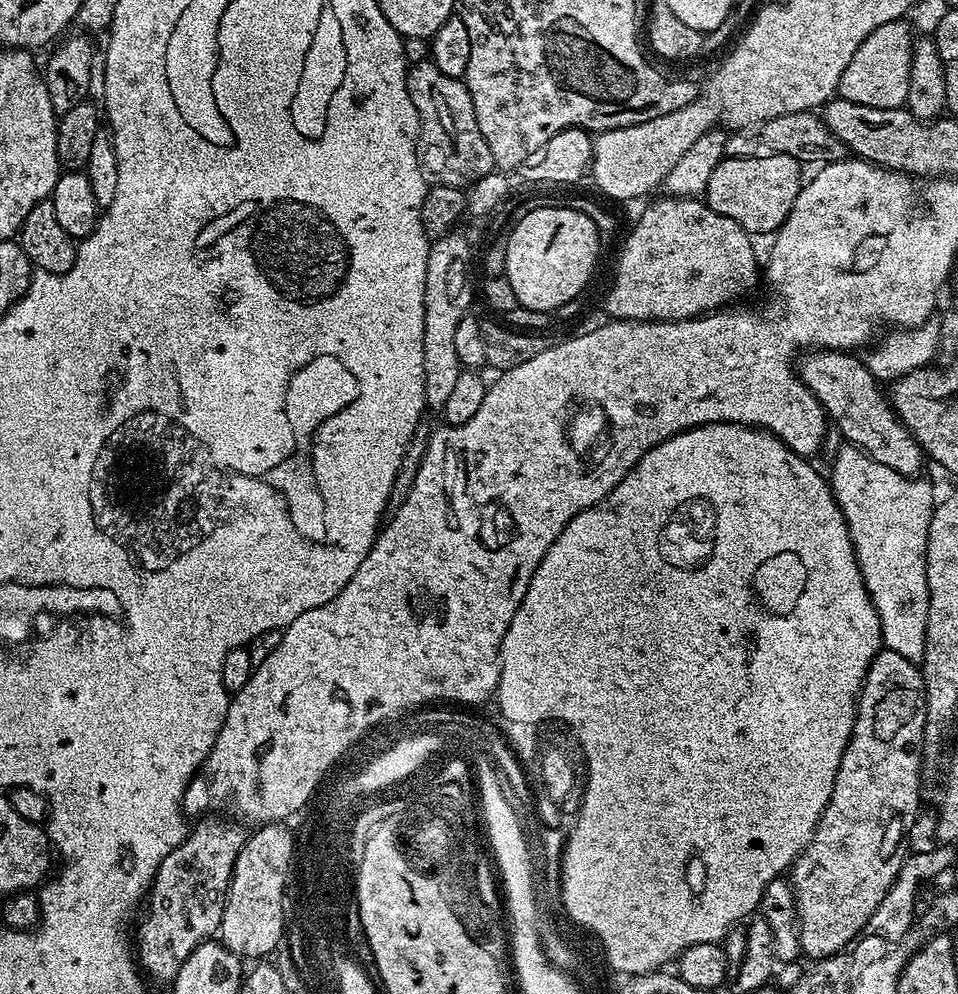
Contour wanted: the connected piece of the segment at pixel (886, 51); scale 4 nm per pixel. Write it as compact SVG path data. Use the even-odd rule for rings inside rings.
M907 19L886 22L886 26L878 26L854 50L854 58L850 58L850 66L842 70L838 96L841 100L858 102L862 106L878 106L879 108L902 108L907 102L907 91L910 87L910 68L914 33Z

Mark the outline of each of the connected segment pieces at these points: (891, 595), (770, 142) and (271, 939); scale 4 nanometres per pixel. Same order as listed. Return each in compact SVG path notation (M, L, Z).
M844 446L837 454L830 475L832 492L844 515L864 585L880 619L883 647L894 650L894 654L902 654L902 658L914 665L919 665L926 650L926 614L930 606L926 582L926 550L932 509L938 503L938 496L932 493L931 482L924 479L898 474L898 470L890 470L890 466L874 462L861 448L851 446Z
M815 111L782 114L778 118L770 118L760 124L751 124L728 132L725 157L762 158L774 154L786 154L801 162L807 162L807 160L831 162L845 159L846 149L844 143L830 131Z
M262 824L245 839L242 850L234 862L232 881L224 895L224 909L219 939L235 955L249 956L252 962L268 958L286 936L286 921L280 888L288 867L289 837L274 824Z

